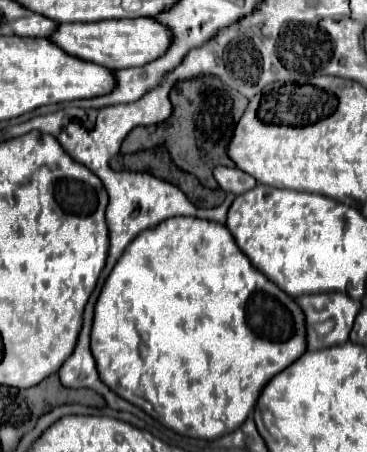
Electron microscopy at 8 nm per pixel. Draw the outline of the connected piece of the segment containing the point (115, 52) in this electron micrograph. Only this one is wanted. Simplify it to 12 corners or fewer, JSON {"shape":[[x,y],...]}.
{"shape":[[150,17],[60,23],[48,39],[118,71],[160,57],[170,29]]}

